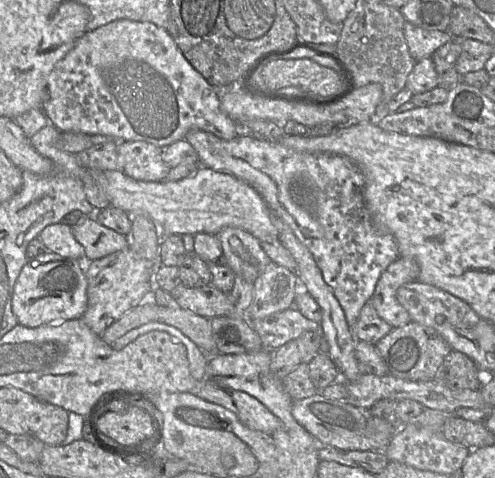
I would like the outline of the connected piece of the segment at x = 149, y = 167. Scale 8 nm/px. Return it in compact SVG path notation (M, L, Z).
M145 141L119 142L120 170L139 181L164 181L171 168L163 161L162 151Z

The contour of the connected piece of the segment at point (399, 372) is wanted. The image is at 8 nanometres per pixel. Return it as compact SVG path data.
M413 321L393 328L375 344L375 348L387 365L388 374L408 381L434 379L444 358L452 351L450 345L434 329Z

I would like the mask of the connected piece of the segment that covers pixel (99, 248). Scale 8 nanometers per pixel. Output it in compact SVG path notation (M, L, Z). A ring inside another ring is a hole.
M87 219L72 228L76 241L84 248L85 260L99 260L129 247L127 237Z

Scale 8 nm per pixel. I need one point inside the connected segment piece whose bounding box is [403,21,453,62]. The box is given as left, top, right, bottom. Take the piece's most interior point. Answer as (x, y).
(421, 42)

